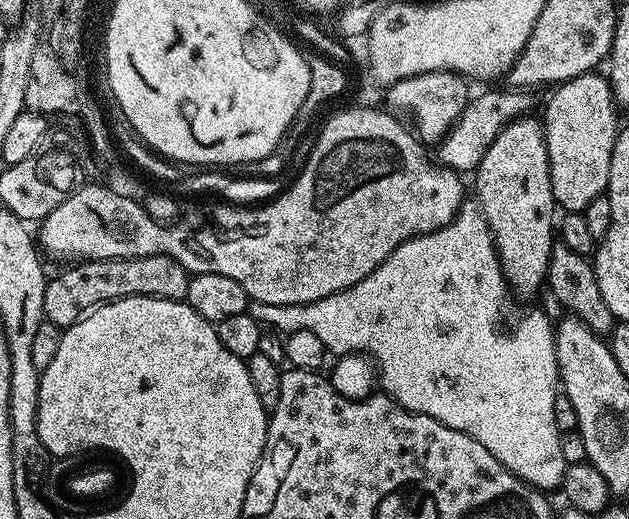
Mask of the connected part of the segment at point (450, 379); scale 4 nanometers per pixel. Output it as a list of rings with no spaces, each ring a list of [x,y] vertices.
[[[467,202],[451,221],[445,226],[441,226],[436,232],[415,236],[412,240],[399,244],[397,250],[393,254],[389,254],[389,258],[385,258],[385,262],[381,262],[381,266],[377,266],[377,270],[373,270],[373,274],[369,274],[361,282],[357,282],[337,294],[329,294],[317,302],[290,304],[289,306],[252,303],[249,311],[251,317],[258,320],[260,325],[266,326],[276,333],[290,334],[297,330],[309,330],[313,334],[317,334],[317,338],[321,338],[324,349],[328,353],[335,352],[336,357],[366,354],[373,358],[377,365],[377,380],[381,388],[383,384],[382,391],[394,398],[400,406],[408,408],[410,412],[437,418],[437,422],[441,422],[453,430],[461,430],[461,434],[469,434],[469,438],[481,442],[515,476],[522,478],[527,484],[531,484],[540,491],[551,492],[553,488],[558,489],[562,485],[564,472],[568,466],[562,457],[560,440],[562,433],[554,417],[553,402],[559,384],[559,367],[555,353],[553,320],[550,320],[541,309],[531,308],[524,316],[517,317],[508,328],[503,328],[502,320],[507,316],[507,296],[509,297],[509,285],[506,278],[503,277],[503,267],[495,249],[493,234],[489,230],[487,220],[483,217],[478,203]]]

